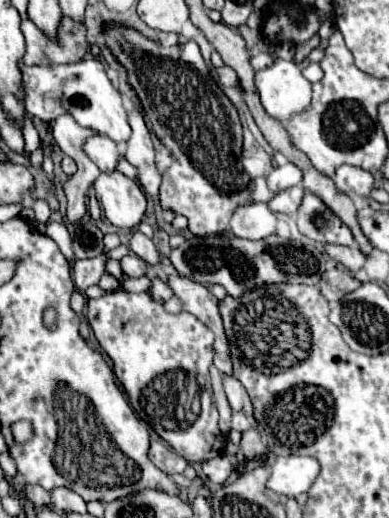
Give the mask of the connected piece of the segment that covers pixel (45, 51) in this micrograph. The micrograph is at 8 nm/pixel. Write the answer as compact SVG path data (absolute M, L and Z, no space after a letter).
M62 16L56 40L48 38L40 28L36 28L32 20L22 20L22 34L26 38L26 66L80 62L90 52L86 40L86 24L70 16Z

